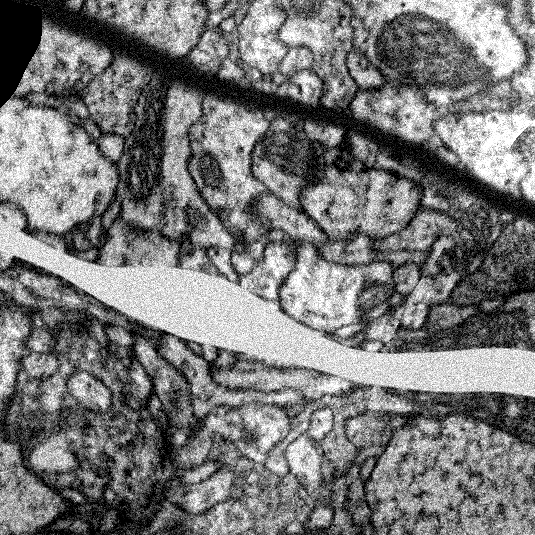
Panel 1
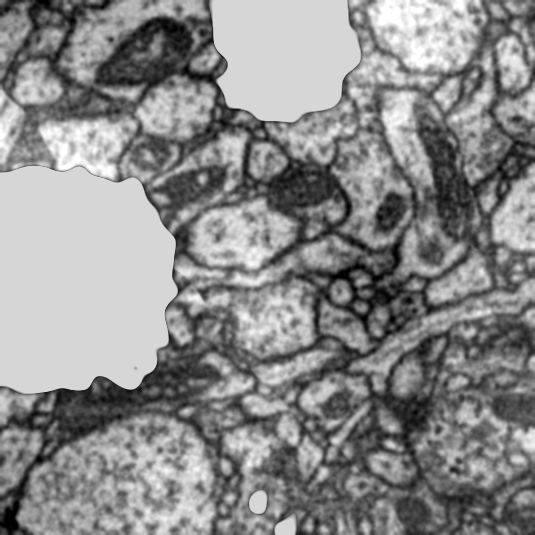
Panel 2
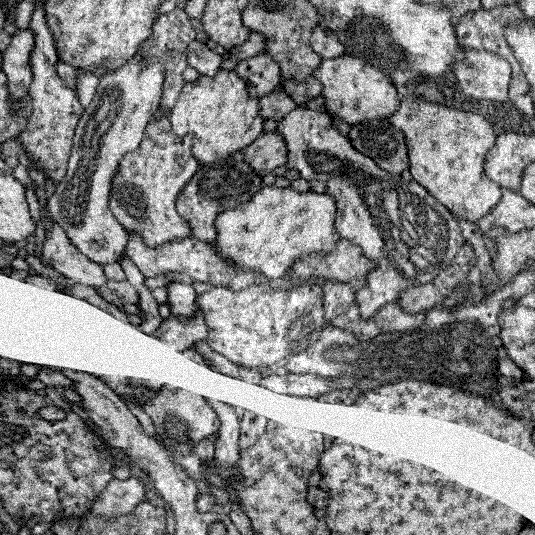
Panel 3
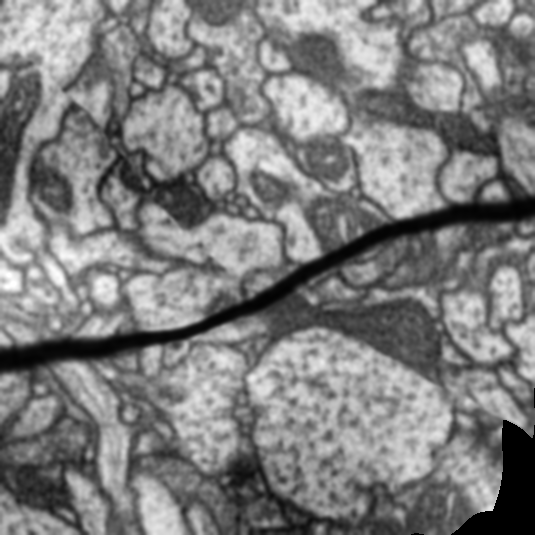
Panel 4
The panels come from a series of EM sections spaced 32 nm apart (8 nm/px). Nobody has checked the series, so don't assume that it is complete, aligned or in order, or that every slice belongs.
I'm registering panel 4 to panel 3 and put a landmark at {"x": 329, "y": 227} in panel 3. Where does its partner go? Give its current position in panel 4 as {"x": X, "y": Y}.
{"x": 279, "y": 252}

